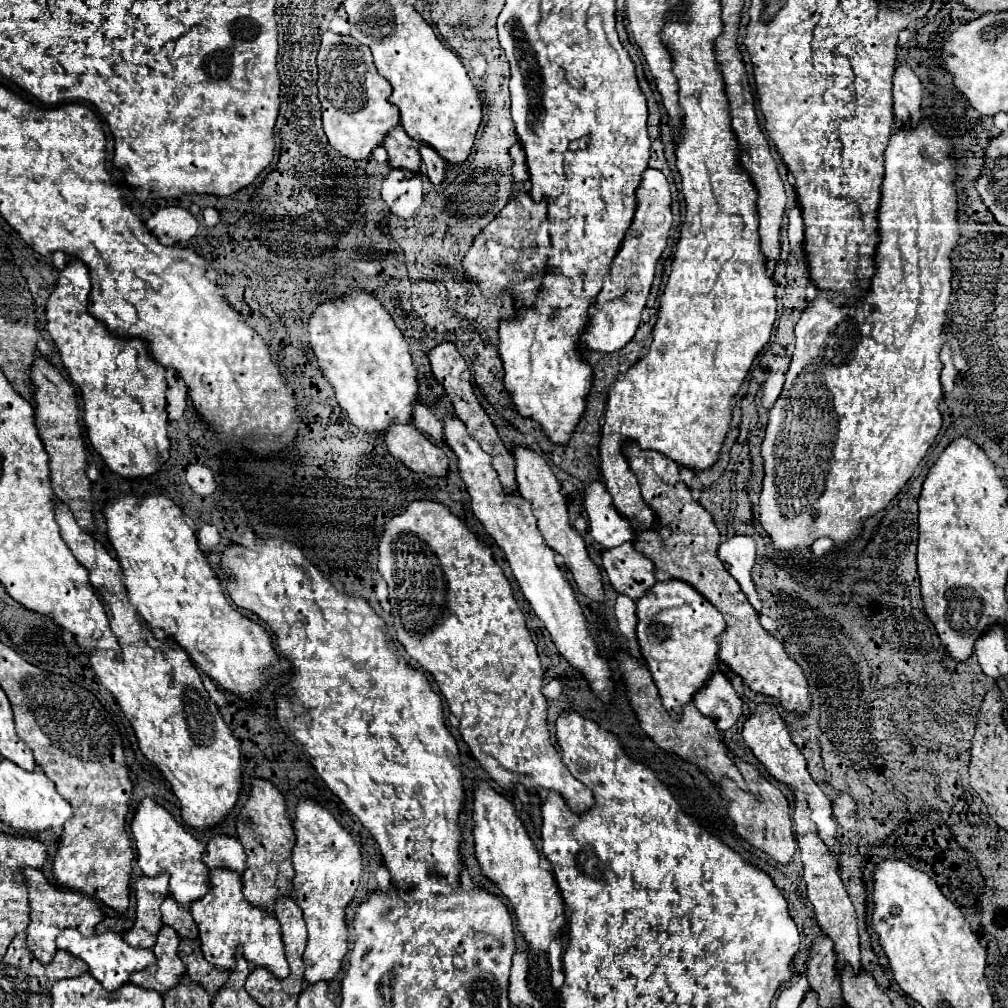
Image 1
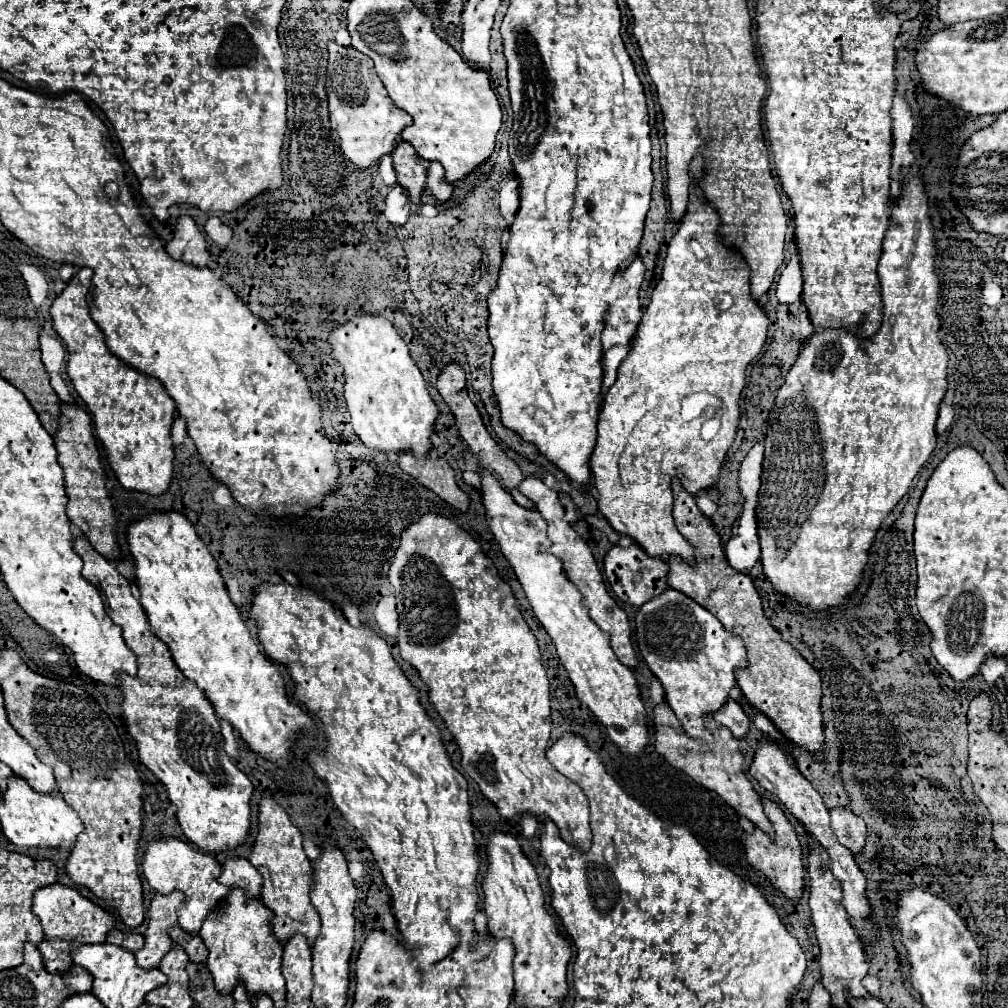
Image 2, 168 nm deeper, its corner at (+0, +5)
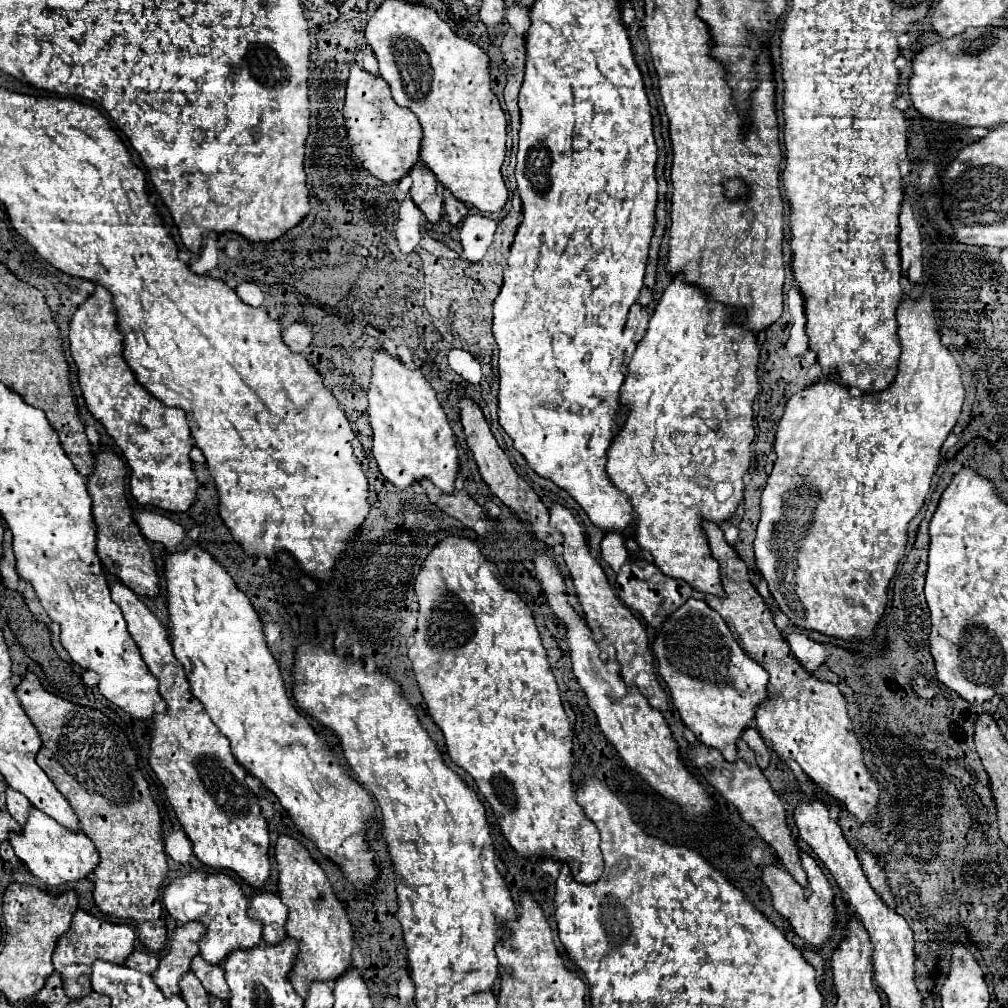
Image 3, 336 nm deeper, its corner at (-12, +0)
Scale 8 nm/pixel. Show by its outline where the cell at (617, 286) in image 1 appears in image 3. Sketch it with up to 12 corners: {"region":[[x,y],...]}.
{"region":[[636,303],[624,327],[624,365],[646,335],[648,313]]}

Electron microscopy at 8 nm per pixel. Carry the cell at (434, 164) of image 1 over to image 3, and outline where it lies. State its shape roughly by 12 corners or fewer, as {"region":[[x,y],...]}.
{"region":[[446,195],[444,207],[450,225],[468,215],[466,205]]}

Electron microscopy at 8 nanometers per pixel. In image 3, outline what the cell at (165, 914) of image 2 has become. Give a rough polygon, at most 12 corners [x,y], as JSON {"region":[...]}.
{"region":[[178,925],[170,951],[152,975],[164,995],[180,995],[180,979],[200,951],[204,927]]}

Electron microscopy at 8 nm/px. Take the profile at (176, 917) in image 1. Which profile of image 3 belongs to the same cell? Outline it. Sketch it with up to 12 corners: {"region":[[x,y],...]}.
{"region":[[192,959],[192,971],[210,995],[228,1003],[222,967]]}

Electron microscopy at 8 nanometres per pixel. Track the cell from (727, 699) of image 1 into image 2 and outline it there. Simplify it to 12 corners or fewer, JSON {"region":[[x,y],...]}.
{"region":[[732,698],[712,716],[736,738],[748,732],[750,720]]}

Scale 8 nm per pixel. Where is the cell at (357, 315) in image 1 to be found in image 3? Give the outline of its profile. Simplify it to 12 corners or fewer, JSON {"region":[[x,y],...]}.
{"region":[[376,351],[374,457],[398,489],[452,493],[458,449],[432,385]]}

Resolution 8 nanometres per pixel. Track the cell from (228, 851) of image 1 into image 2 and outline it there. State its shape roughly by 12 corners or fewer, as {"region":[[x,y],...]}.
{"region":[[248,858],[220,864],[220,882],[260,896],[262,876]]}

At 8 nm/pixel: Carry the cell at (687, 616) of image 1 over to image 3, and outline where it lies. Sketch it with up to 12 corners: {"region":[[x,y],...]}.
{"region":[[702,599],[654,645],[682,723],[730,763],[768,673]]}

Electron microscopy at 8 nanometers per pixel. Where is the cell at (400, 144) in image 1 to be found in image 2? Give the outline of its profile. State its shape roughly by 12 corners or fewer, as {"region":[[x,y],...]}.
{"region":[[404,140],[392,152],[398,184],[420,202],[424,160]]}

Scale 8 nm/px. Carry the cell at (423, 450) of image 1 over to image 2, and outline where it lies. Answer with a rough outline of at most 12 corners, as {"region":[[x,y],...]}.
{"region":[[398,454],[398,466],[454,508],[466,512],[468,494],[444,458]]}

